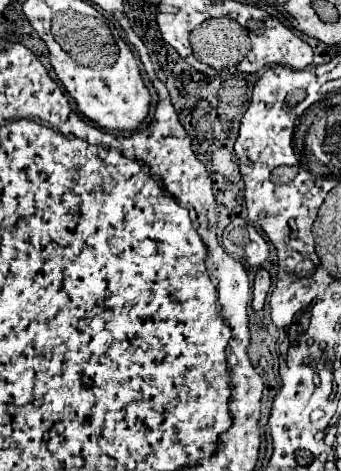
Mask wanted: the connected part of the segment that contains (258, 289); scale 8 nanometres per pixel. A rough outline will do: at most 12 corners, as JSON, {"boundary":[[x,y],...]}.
{"boundary":[[258,269],[254,277],[252,307],[264,307],[270,275],[266,269]]}

